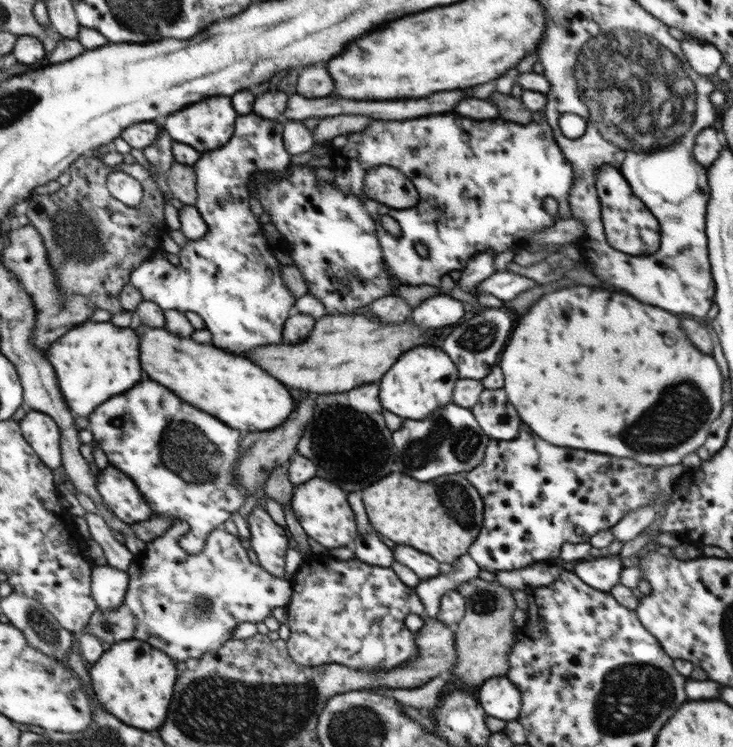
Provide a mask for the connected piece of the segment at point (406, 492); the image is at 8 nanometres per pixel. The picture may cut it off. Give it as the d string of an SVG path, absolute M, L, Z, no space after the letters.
M400 472L382 478L362 492L368 520L376 532L396 544L412 546L438 562L452 564L468 552L483 525L483 500L465 474L440 476L432 482L418 482Z

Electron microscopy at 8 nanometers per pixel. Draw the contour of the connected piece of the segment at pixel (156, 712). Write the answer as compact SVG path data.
M124 640L111 644L104 656L88 665L94 692L104 708L120 718L124 724L140 730L156 730L164 724L174 684L178 680L178 670L174 660L159 648L140 640Z

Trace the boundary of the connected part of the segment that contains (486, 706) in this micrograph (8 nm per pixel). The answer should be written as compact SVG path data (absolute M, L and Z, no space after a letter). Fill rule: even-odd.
M492 677L479 686L477 700L488 716L505 721L516 721L520 715L520 690L508 677Z

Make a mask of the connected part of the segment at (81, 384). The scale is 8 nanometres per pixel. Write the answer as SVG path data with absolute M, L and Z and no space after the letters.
M86 321L76 325L52 344L46 358L55 367L63 398L75 417L87 418L110 396L116 396L142 380L136 332L112 326L109 321Z

